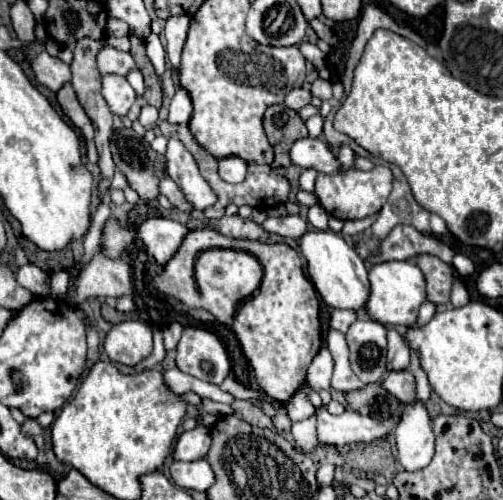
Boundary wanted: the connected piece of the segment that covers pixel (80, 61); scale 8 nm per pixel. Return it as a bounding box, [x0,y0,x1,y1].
[71,37,129,193]

